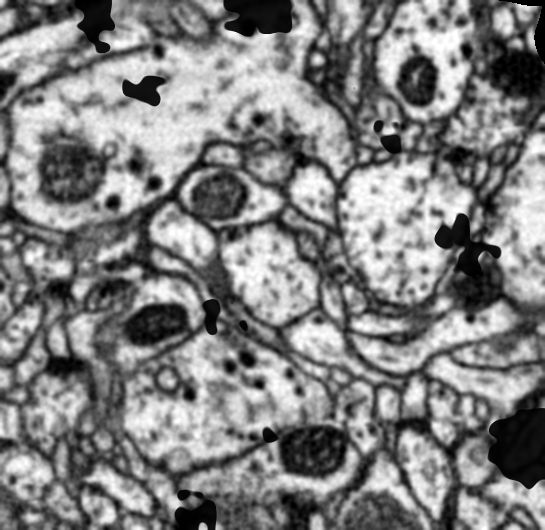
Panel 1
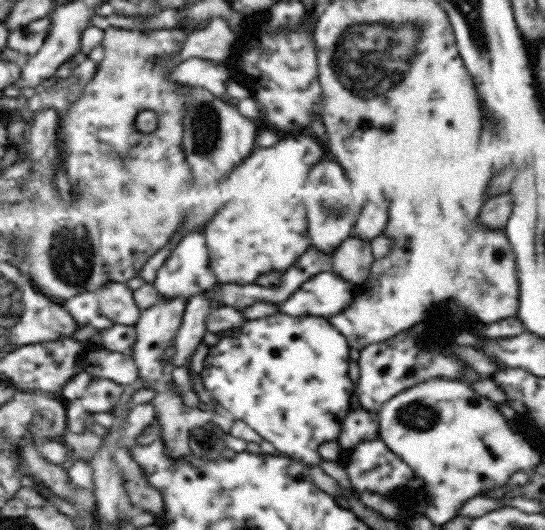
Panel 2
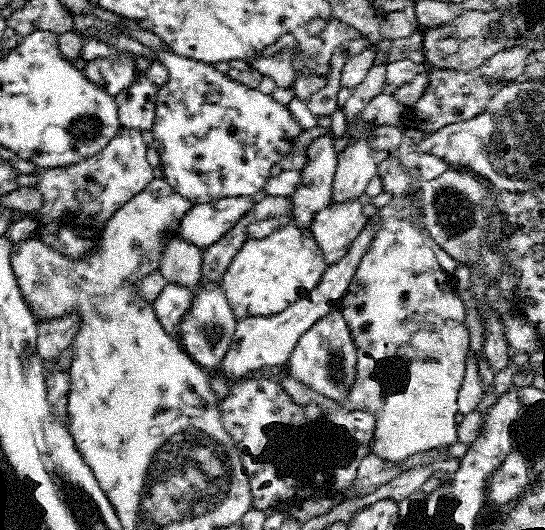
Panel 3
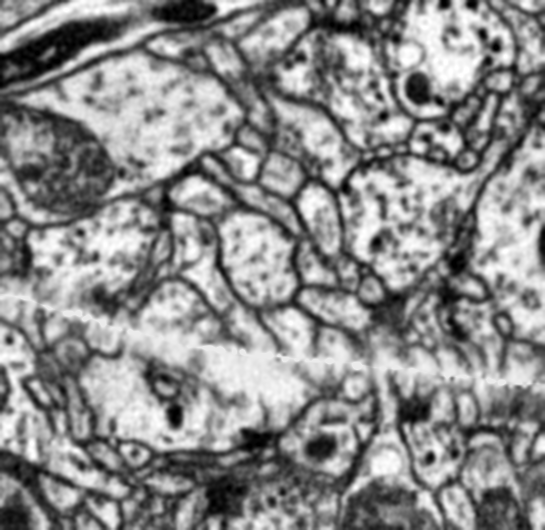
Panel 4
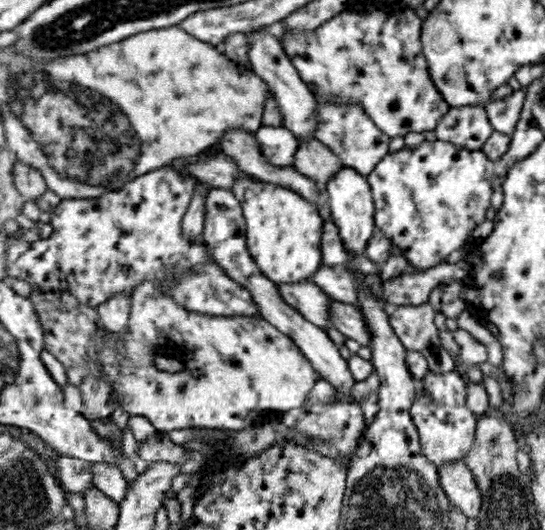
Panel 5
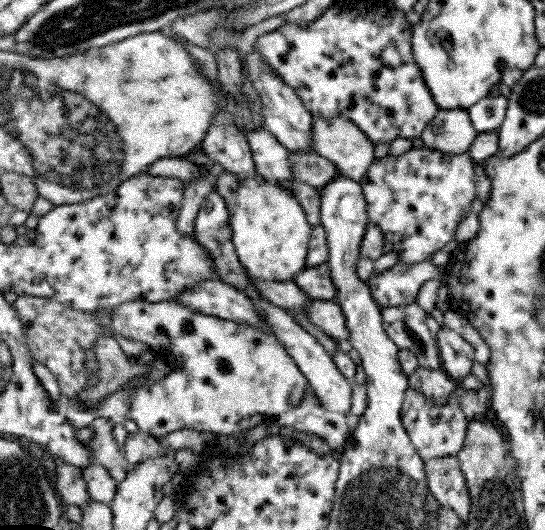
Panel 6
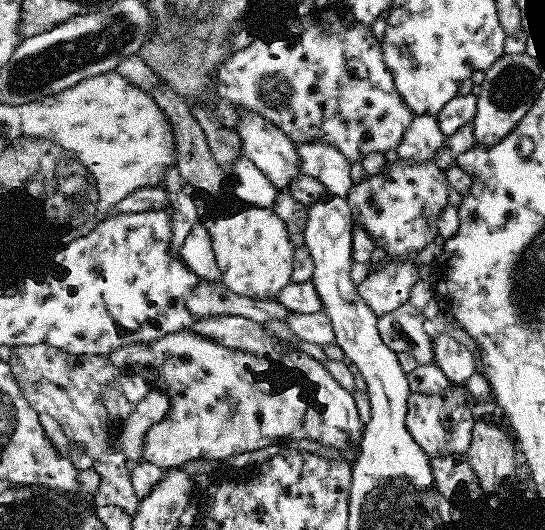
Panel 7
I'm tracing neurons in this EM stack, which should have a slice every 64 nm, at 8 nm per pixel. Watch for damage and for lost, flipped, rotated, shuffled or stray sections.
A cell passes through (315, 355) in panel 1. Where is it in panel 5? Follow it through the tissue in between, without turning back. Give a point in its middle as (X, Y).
(313, 301)

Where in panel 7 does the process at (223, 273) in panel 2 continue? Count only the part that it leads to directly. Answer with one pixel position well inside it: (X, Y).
(253, 246)

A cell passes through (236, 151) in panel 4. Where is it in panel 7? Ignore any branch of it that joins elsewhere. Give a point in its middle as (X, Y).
(249, 182)

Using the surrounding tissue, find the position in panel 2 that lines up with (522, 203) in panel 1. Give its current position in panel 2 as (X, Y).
(285, 498)

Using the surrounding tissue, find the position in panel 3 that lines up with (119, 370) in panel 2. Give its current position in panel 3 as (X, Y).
(383, 110)

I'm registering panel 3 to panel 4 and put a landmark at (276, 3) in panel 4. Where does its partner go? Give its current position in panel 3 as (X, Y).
(11, 273)

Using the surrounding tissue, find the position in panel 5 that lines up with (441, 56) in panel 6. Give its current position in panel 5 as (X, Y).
(456, 55)

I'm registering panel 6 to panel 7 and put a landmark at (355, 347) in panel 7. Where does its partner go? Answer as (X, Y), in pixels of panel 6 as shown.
(358, 335)

